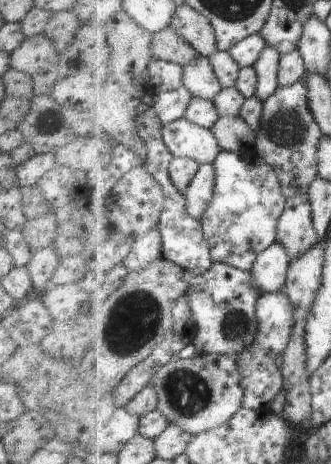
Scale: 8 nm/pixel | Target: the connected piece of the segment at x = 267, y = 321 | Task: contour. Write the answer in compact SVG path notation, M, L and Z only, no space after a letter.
M286 289L276 294L266 294L260 296L258 301L258 318L261 326L258 332L258 338L252 346L248 346L240 356L238 356L238 366L242 373L242 382L246 387L243 406L250 410L269 409L284 392L285 378L282 374L281 367L276 364L276 358L285 354L286 349L292 342L292 332L296 326L296 306L286 294Z

